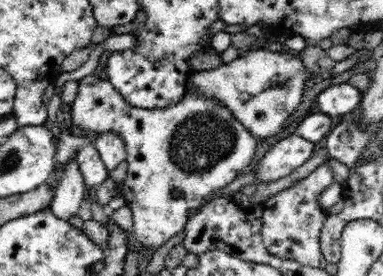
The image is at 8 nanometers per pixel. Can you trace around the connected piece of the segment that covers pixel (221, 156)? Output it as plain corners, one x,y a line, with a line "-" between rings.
88,75
80,79
78,84
78,93
69,111
71,124
75,128
93,130
98,134
117,131
124,138
129,170
128,177
120,186
120,196
132,211
134,236
145,249
156,250
172,236
182,232
192,212
200,209
215,190
234,182
256,156
260,139
252,136
222,103
196,93
192,81
185,86
185,95
175,105
154,110
128,104
110,81
100,76

